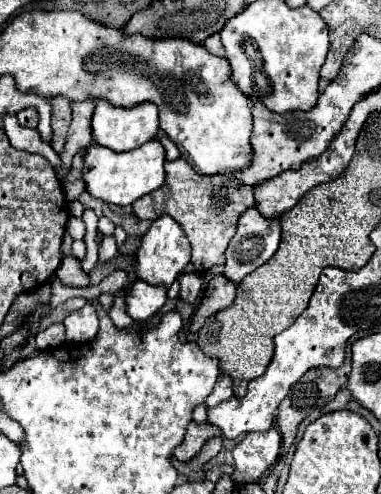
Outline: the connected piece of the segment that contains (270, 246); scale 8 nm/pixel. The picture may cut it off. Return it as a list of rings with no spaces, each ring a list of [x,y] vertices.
[[[256,208],[246,210],[240,220],[238,220],[238,230],[234,234],[234,238],[230,240],[228,248],[226,248],[226,264],[224,264],[224,276],[232,282],[242,282],[244,276],[252,274],[256,268],[260,268],[262,264],[266,264],[274,252],[278,250],[280,244],[280,224],[278,220],[266,220],[262,218],[262,214]]]

